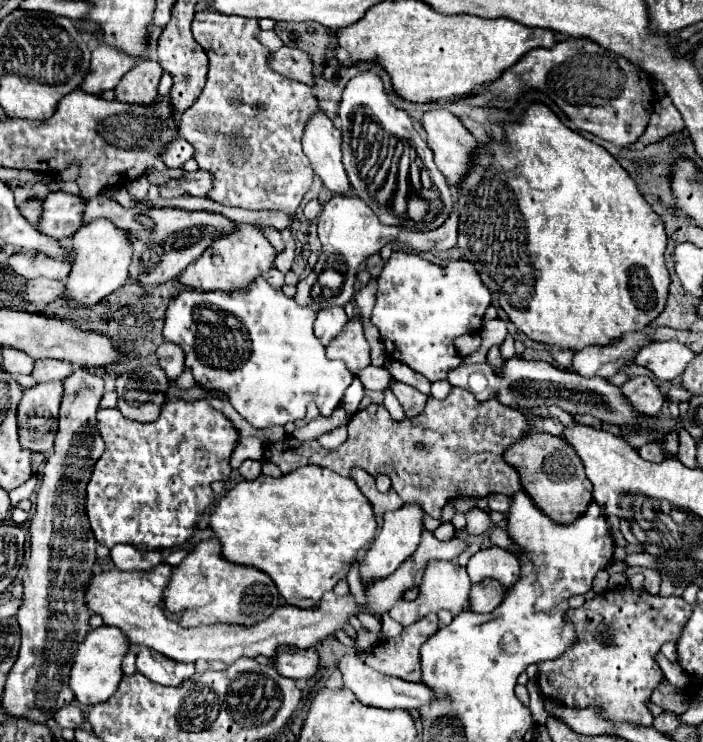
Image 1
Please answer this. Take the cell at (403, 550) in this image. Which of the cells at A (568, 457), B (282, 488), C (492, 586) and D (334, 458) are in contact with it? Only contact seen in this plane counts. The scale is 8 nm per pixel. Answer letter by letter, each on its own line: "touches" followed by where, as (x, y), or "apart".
A: apart
B: touches (373, 538)
C: apart
D: touches (419, 505)

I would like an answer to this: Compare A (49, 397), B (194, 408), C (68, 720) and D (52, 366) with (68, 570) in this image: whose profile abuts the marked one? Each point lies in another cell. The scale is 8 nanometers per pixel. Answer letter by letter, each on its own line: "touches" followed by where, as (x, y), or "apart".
A: touches (58, 418)
B: touches (89, 478)
C: touches (63, 707)
D: touches (69, 375)

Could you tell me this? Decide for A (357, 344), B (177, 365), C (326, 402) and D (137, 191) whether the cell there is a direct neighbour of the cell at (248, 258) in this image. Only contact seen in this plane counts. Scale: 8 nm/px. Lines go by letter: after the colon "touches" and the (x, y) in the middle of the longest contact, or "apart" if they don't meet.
A: apart
B: apart
C: touches (226, 291)
D: apart

